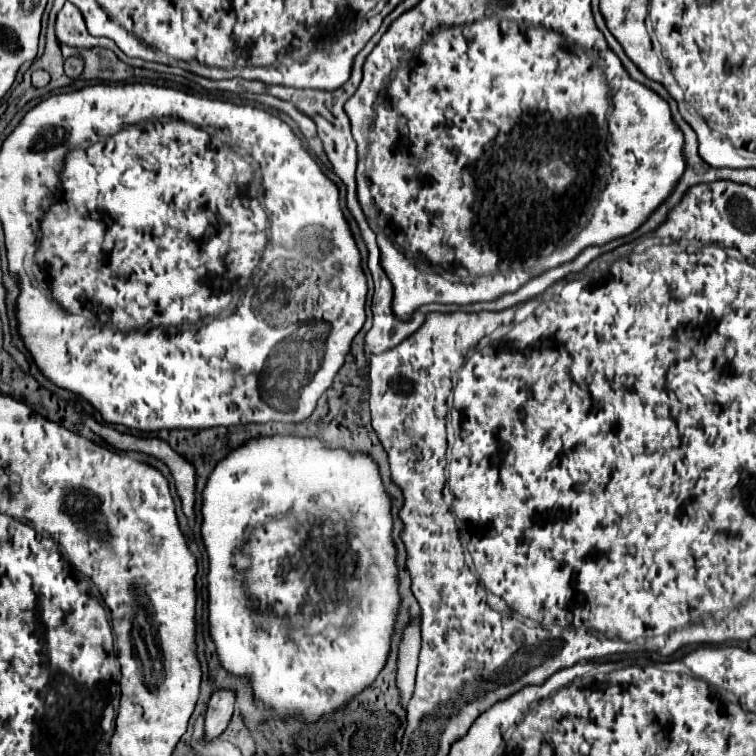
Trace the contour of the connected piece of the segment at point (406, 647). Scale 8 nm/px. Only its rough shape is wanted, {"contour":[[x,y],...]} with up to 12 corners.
{"contour":[[419,620],[405,626],[397,652],[395,682],[403,708],[415,690],[421,652]]}

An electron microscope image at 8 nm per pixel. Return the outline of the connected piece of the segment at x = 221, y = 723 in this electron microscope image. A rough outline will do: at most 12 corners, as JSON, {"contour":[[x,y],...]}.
{"contour":[[217,688],[207,704],[209,740],[221,736],[235,710],[235,690]]}

